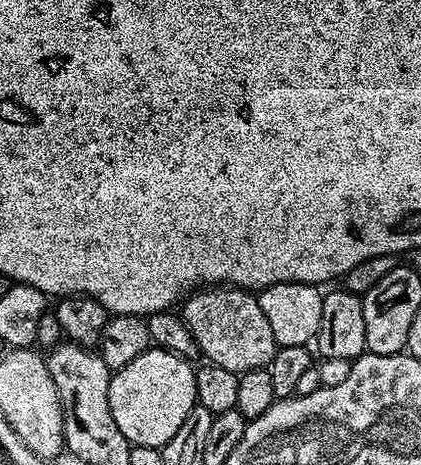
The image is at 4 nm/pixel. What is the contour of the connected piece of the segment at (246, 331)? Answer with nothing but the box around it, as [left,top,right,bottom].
[179,286,279,374]

